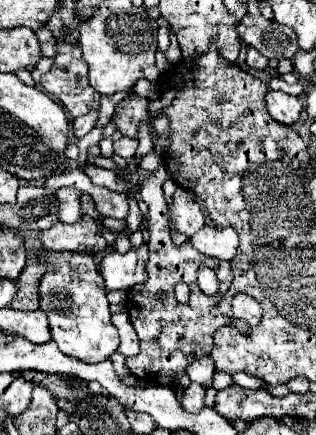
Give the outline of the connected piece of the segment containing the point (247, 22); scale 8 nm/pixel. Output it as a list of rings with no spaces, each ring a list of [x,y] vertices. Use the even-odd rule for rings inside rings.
[[[244,16],[238,24],[238,34],[244,44],[254,46],[266,58],[292,58],[298,52],[298,38],[292,28],[266,20],[262,16]]]

